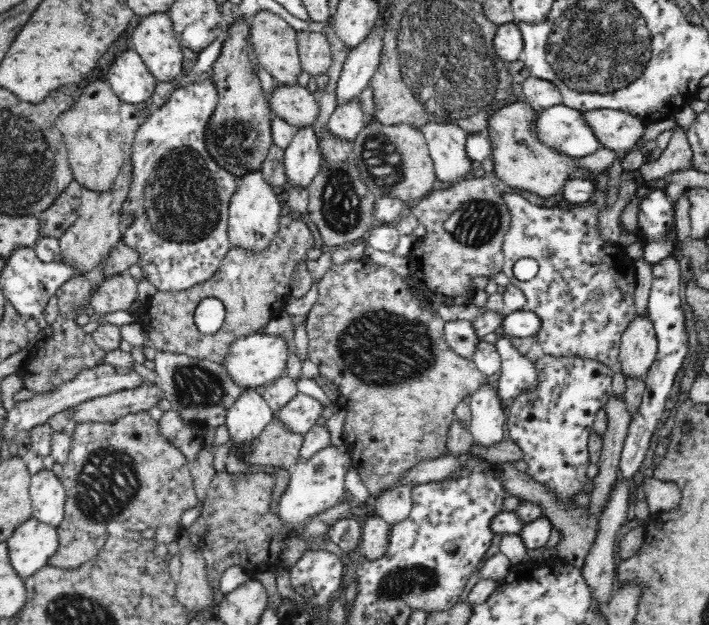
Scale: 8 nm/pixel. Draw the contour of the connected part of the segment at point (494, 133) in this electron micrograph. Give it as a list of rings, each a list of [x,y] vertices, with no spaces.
[[[508,101],[504,108],[499,108],[487,120],[487,134],[491,142],[491,160],[493,161],[492,178],[500,180],[511,188],[528,190],[541,197],[552,196],[561,192],[562,185],[571,178],[570,172],[575,170],[575,158],[562,156],[557,150],[548,150],[529,132],[529,124],[535,119],[536,112],[526,102]]]

